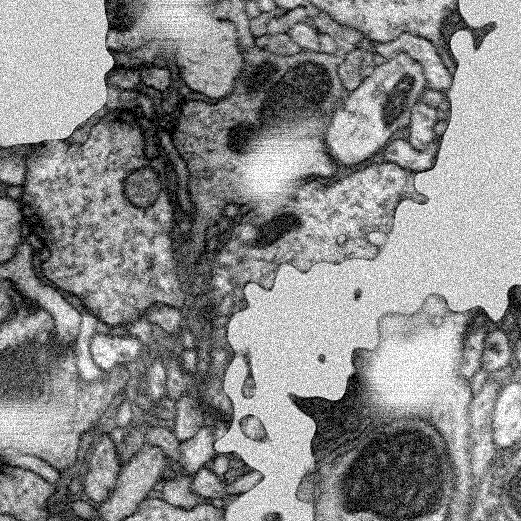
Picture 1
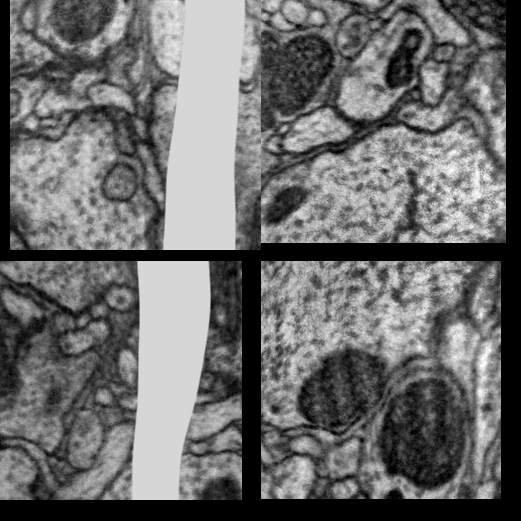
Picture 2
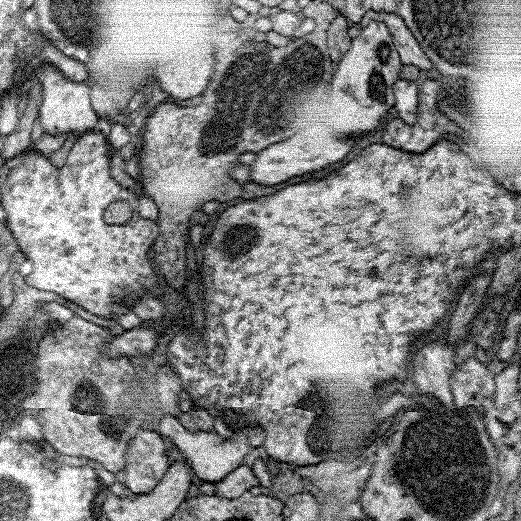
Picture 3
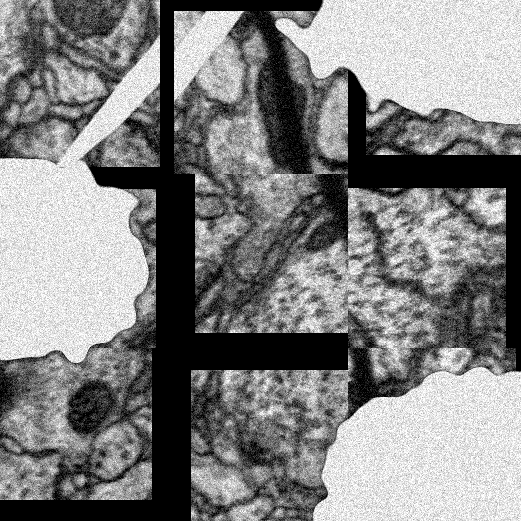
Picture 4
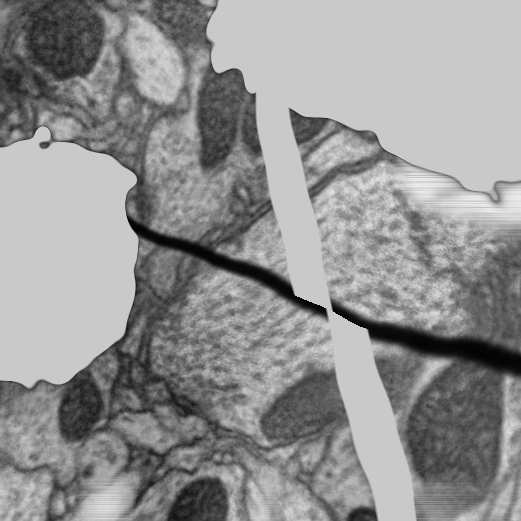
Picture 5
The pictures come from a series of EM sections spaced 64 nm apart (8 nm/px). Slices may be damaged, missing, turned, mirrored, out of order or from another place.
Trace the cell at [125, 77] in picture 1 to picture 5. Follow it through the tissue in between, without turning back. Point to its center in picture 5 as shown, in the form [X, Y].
[57, 129]

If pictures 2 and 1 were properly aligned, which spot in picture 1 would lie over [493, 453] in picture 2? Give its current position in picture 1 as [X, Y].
[485, 496]

